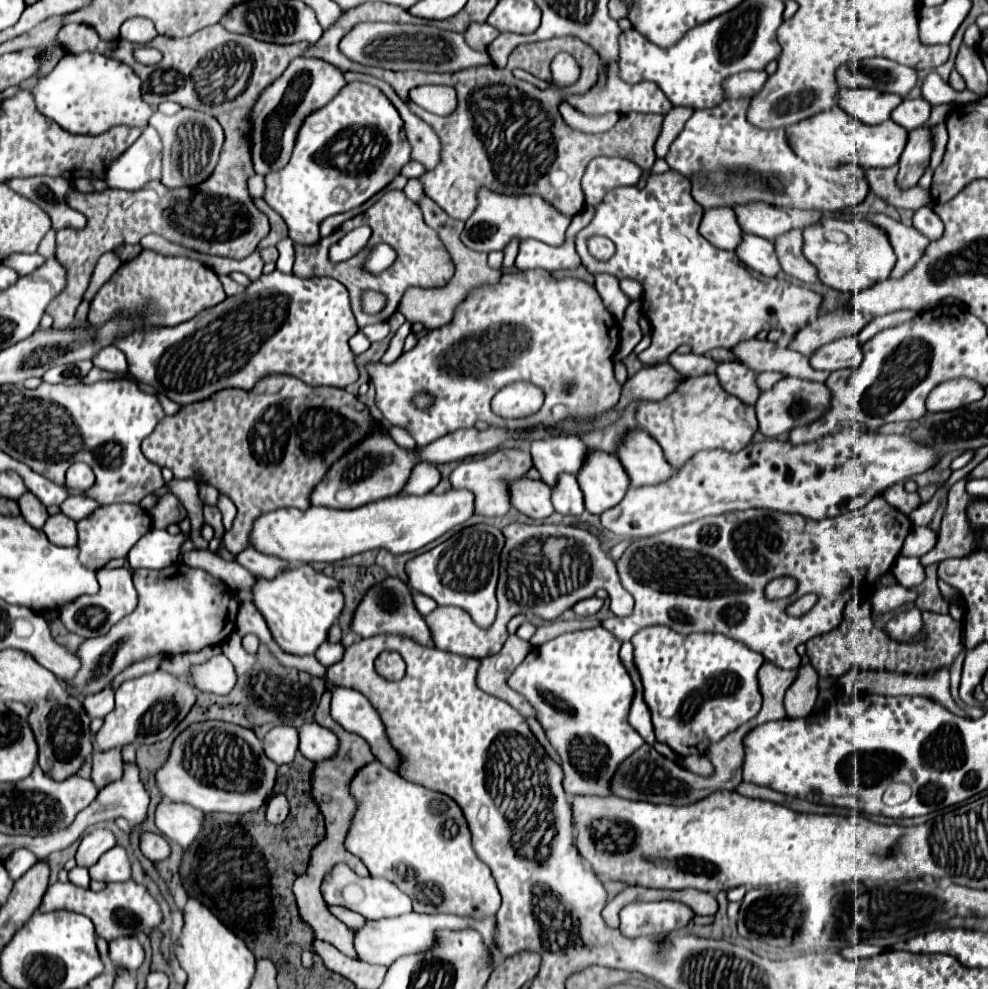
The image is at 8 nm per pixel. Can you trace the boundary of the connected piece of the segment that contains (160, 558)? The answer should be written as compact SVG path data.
M151 530L129 552L129 564L133 570L137 568L159 570L159 568L171 566L173 562L177 562L181 546L187 538L189 534L171 536L167 530Z

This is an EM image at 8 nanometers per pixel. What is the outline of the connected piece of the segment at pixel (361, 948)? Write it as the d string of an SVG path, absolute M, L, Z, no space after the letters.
M409 912L397 918L381 918L381 920L367 920L361 928L353 930L353 946L357 950L357 956L369 964L383 964L389 966L399 956L405 954L421 954L427 952L435 944L435 932L437 930L463 930L463 928L475 928L491 952L495 952L493 946L493 918L487 920L469 920L469 918L457 918L447 914L417 914Z

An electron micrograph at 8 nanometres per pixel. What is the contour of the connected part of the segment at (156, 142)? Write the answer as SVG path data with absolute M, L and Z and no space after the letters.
M147 126L141 136L119 158L115 158L105 174L103 182L109 188L139 190L149 180L161 176L161 140L159 134Z

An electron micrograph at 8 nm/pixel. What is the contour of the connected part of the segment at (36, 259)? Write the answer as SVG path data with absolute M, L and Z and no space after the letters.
M11 254L9 260L5 258L3 264L9 268L13 268L19 276L25 276L29 272L33 272L37 266L41 266L41 262L45 262L45 258L41 258L41 254Z

